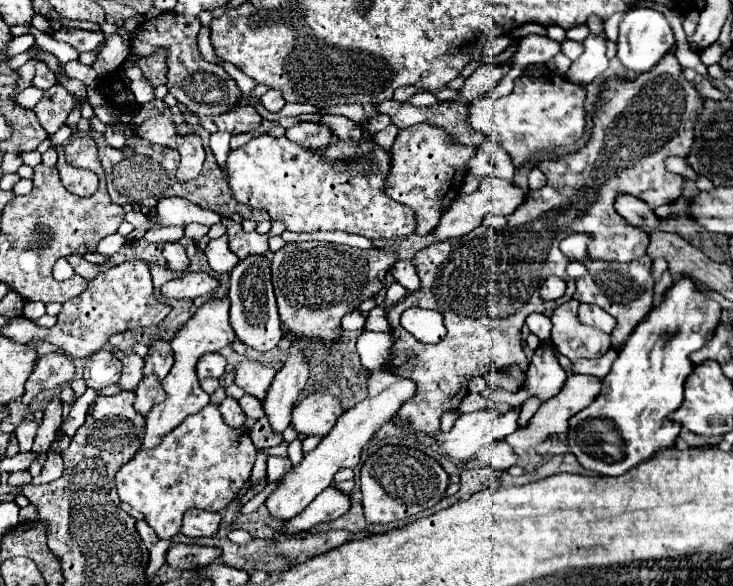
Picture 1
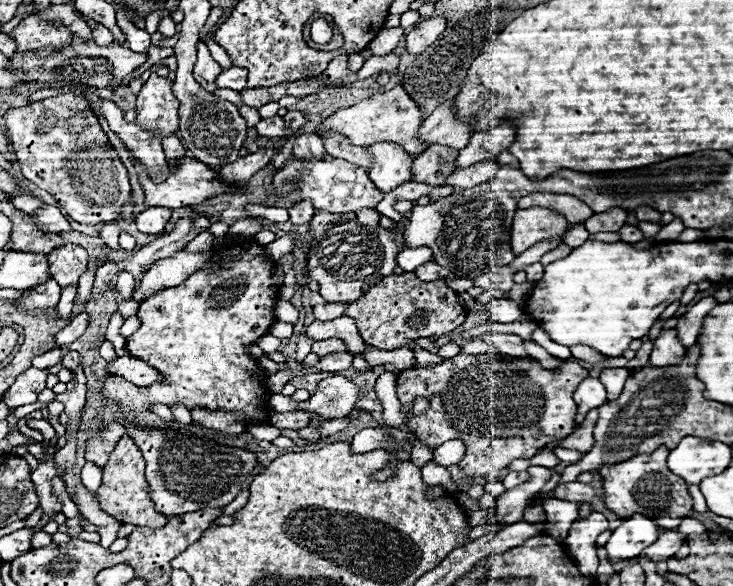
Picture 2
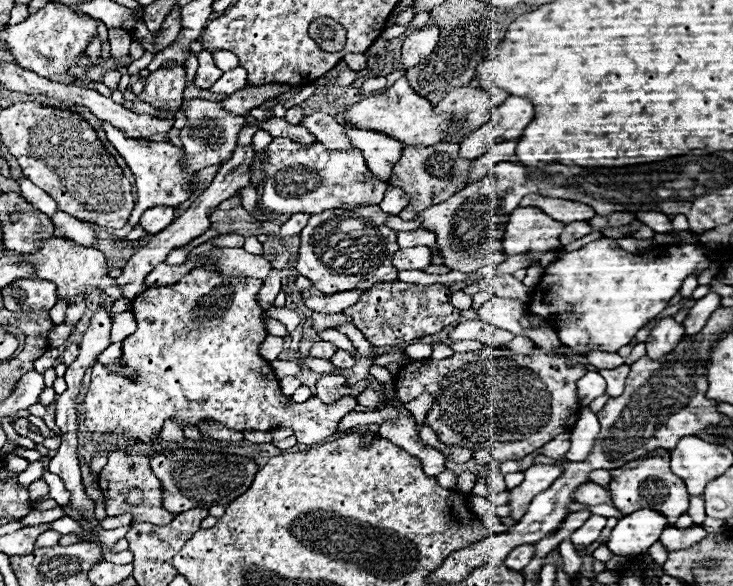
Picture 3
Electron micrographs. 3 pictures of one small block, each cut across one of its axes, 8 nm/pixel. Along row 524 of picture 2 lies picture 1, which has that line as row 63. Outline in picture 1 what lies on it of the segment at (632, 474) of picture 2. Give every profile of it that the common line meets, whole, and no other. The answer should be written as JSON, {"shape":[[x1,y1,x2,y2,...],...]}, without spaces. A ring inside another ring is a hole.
{"shape":[[664,56,656,68,652,68,646,74,640,74,632,82,620,82,616,78,610,78,608,84,600,88,602,94,602,106,594,114,594,128,588,144,578,150,576,154,564,156,562,160,546,160,540,162,538,168,546,174,548,184,536,192,528,192,524,196,524,202,508,216,508,222,500,230,492,230,486,226,474,228,464,238,454,238,446,242,432,244,428,248,422,248,412,258,412,264,418,270,420,276,420,290,414,294,406,294,402,302,390,308,388,322,394,336,392,344,392,358,386,366,388,372,396,372,402,378,410,378,416,384,416,396,412,396,408,402,404,402,398,410,400,418,410,420,410,430,416,434,436,434,440,432,440,416,448,410,456,410,464,398,466,382,478,374,484,374,488,370,508,368,508,366,520,366,522,372,528,370,528,358,520,344,520,332,524,326,524,320,532,312,544,312,548,308,558,306,570,300,565,294,562,298,552,302,544,302,538,294,538,286,548,276,560,276,562,280,568,278,566,266,568,260,564,260,564,254,560,252,560,240,570,234,590,234,590,246,588,254,592,258,602,260,636,260,646,254,648,248,648,236,640,230,634,230,616,210,614,200,620,194,630,194,640,200,644,200,648,206,656,208,660,204,672,204,680,192,684,178,678,174,672,174,664,168,664,160,668,156,682,156,688,158,688,152,692,148,692,128,696,124,696,116,700,114,704,98,698,96,696,88,684,78,682,66,676,58],[408,308,430,308,438,310,444,316,446,326,446,338,438,344,422,344,416,338,408,338,406,330,400,326,400,314]]}

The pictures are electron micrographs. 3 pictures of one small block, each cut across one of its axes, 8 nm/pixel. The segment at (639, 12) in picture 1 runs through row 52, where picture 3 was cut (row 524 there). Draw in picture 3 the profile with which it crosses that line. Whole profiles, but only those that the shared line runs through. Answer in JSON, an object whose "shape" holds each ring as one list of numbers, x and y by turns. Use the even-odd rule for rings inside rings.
{"shape":[[646,508,636,510,618,520,606,546,612,554,632,558,644,554,654,542,658,542,664,528,666,518,660,512,652,512]]}

